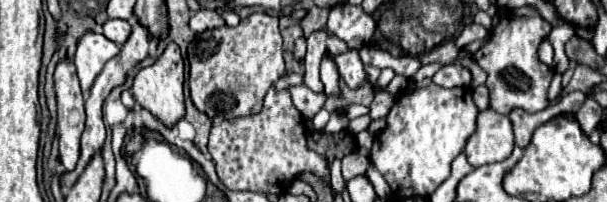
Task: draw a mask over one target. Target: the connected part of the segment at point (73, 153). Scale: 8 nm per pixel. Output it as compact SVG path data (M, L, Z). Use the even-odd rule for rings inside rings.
M65 57L55 67L57 93L57 133L59 159L67 171L75 169L79 159L79 137L85 127L85 109L79 79L71 57Z

